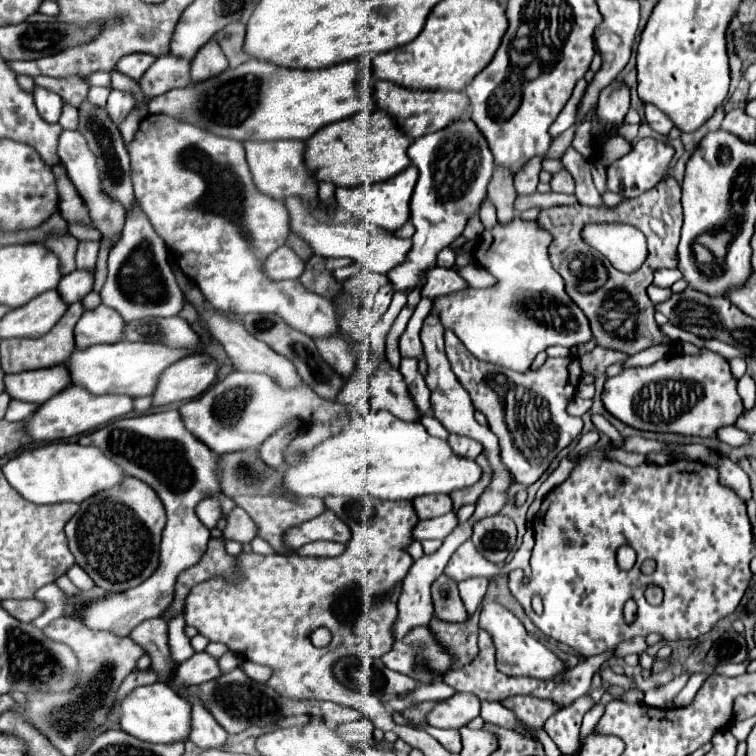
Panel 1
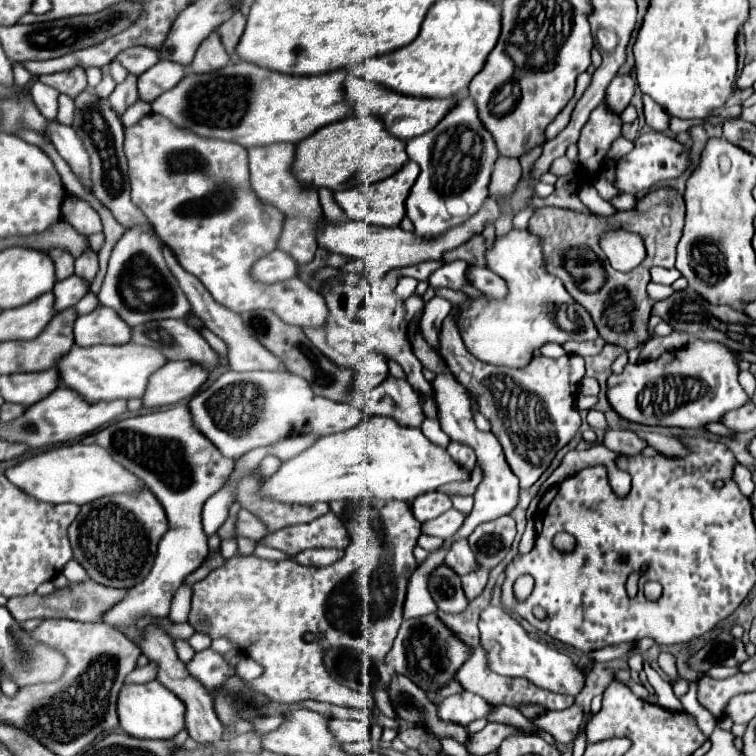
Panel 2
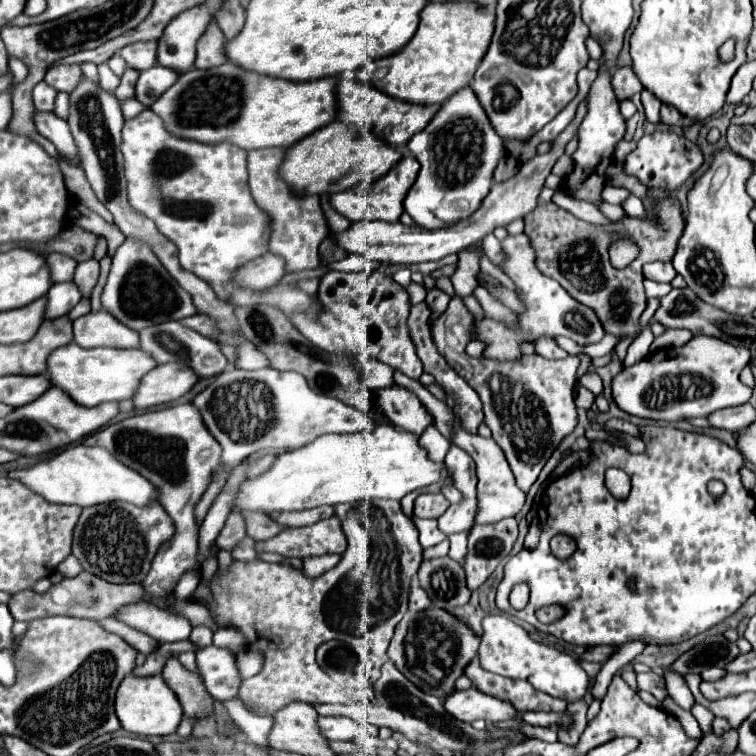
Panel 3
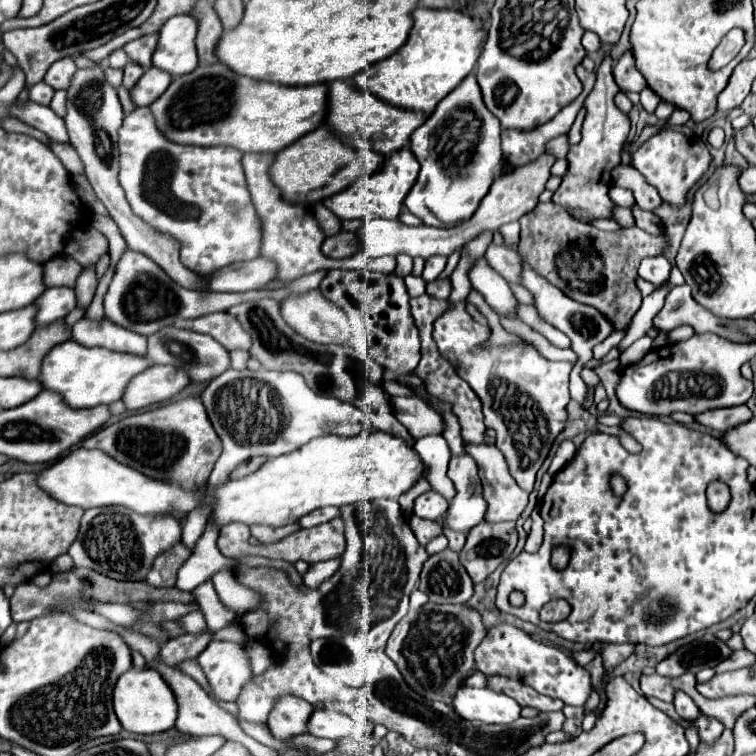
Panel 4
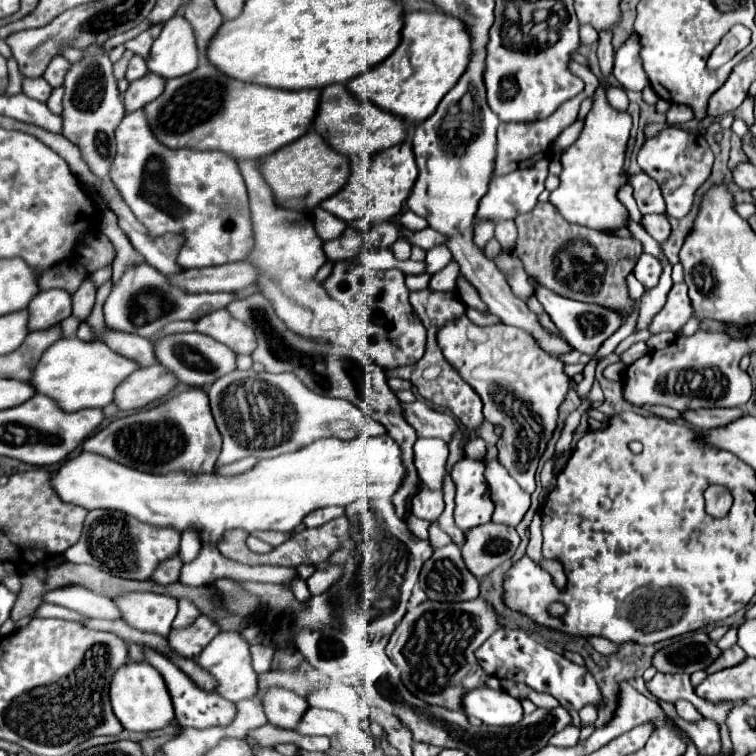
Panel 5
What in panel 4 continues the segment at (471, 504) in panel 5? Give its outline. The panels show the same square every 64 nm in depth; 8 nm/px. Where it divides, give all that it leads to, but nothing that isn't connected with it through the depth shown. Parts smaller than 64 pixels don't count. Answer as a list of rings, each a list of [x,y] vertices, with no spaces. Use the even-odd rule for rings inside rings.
[[[462,454],[450,460],[448,478],[454,482],[456,496],[448,510],[446,526],[458,532],[468,532],[476,524],[484,522],[488,504],[482,496],[482,482],[478,476],[478,464],[472,456]]]

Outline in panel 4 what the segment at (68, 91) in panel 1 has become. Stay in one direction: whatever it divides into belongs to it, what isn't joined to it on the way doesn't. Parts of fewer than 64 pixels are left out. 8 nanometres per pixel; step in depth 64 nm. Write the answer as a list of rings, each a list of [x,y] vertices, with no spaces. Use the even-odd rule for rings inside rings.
[[[62,58],[56,64],[52,64],[44,76],[44,82],[50,84],[54,90],[66,90],[72,78],[72,72],[76,72],[76,66],[72,58]]]

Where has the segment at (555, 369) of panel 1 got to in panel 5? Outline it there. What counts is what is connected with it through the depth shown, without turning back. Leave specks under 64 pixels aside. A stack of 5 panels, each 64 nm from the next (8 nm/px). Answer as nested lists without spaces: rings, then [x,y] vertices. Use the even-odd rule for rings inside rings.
[[[480,220],[474,228],[474,240],[480,248],[484,248],[484,244],[494,236],[494,222],[492,220]],[[466,316],[446,324],[438,332],[438,340],[444,358],[480,394],[486,422],[504,428],[498,440],[498,462],[524,492],[532,494],[536,460],[556,428],[558,406],[570,386],[570,378],[562,372],[564,364],[548,356],[528,332],[516,326],[476,326]]]

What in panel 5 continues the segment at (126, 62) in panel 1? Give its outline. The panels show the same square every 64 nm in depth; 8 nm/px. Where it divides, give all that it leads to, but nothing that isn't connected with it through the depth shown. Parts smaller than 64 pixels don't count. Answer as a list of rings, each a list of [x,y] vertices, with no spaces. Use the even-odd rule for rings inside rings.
[[[154,24],[152,28],[144,30],[144,32],[142,32],[142,34],[138,34],[136,38],[128,40],[124,46],[126,46],[128,50],[132,50],[134,54],[140,54],[142,58],[146,58],[146,56],[148,56],[148,52],[150,52],[152,42],[154,42],[154,40],[156,40],[156,36],[160,34],[160,30],[162,30],[162,24]]]

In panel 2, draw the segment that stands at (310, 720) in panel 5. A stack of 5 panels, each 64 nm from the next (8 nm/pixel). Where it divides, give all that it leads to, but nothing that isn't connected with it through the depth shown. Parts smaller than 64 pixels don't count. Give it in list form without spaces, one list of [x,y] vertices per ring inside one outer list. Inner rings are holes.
[[[330,720],[328,726],[340,742],[358,742],[358,732],[360,732],[358,720]]]

